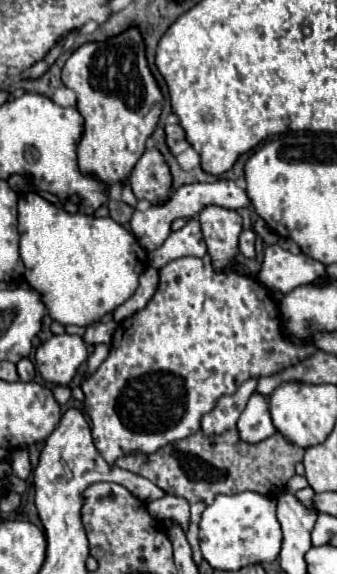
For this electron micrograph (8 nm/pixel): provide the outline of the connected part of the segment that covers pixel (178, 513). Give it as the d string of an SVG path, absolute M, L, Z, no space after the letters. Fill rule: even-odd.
M167 494L165 498L149 502L147 510L149 510L149 514L153 514L153 518L157 518L157 520L169 518L169 520L177 522L183 530L187 530L187 526L189 526L189 502L185 502L185 498Z

